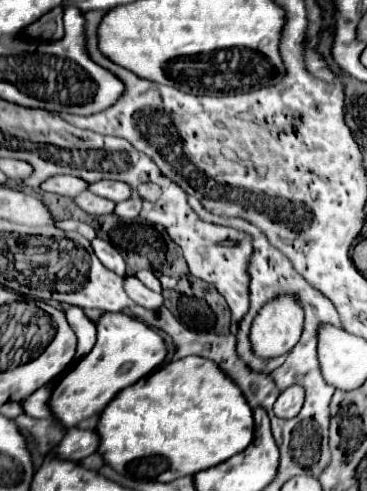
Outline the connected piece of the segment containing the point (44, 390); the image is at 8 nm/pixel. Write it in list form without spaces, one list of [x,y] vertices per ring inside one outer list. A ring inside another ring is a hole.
[[[41,386],[23,402],[23,412],[31,418],[49,418],[51,416],[47,406],[49,396],[51,396],[51,386]]]

